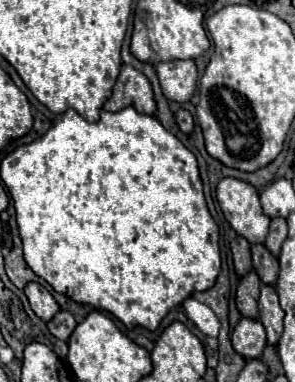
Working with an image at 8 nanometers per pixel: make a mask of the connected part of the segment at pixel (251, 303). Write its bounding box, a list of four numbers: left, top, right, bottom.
[235,270,261,318]

